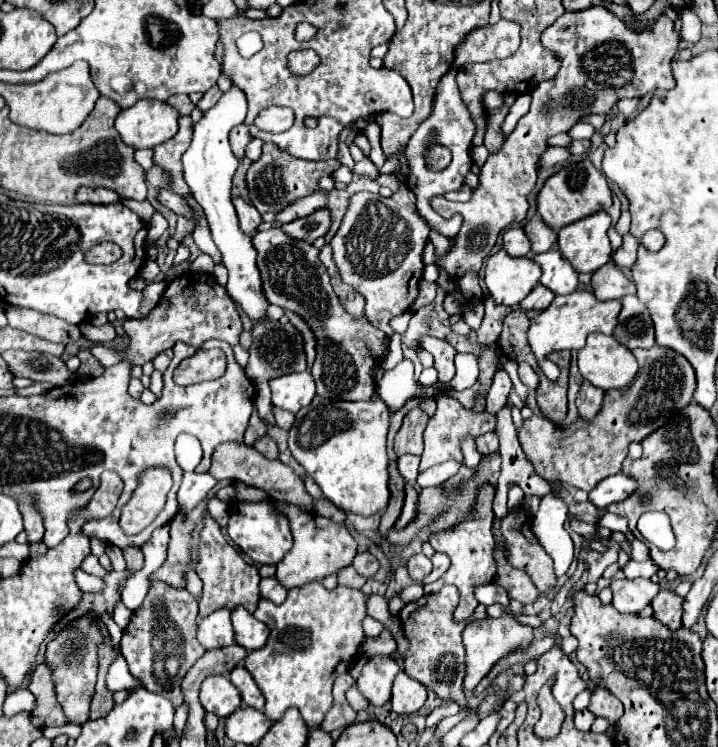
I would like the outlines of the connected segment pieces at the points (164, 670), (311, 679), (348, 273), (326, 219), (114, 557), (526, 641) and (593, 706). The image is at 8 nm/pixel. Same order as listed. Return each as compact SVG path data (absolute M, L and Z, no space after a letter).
M153 581L143 605L133 613L127 629L123 629L123 639L121 639L121 651L127 659L129 673L143 683L147 691L161 693L163 697L169 697L175 707L183 703L183 691L181 691L181 681L185 673L193 667L193 663L205 653L203 645L197 641L197 599L191 597L189 591L185 589L173 589L171 585L163 581Z
M307 583L303 587L291 589L281 605L275 605L267 599L259 601L259 607L253 615L269 627L271 635L265 647L251 651L245 657L245 667L253 675L255 683L259 685L265 697L265 715L271 721L279 721L287 709L295 707L301 711L301 717L307 723L307 727L321 725L325 713L333 705L333 681L341 673L349 671L351 661L359 655L359 649L365 641L363 619L367 615L367 597L367 593L349 587L337 587L335 591L327 591L321 583Z
M401 187L391 197L381 197L381 195L373 195L373 193L353 195L351 205L345 213L345 219L343 219L337 235L331 241L333 261L339 269L341 279L365 297L365 317L371 319L371 325L375 325L377 329L387 333L387 337L393 335L393 329L389 325L391 317L409 309L409 305L417 297L415 285L423 277L421 253L423 253L427 237L429 237L429 227L415 213L415 193L409 187Z
M317 209L307 217L295 219L291 223L281 225L283 233L287 233L293 239L301 239L307 243L313 243L317 237L323 237L331 227L331 217L329 209Z
M107 545L107 555L109 555L109 559L111 559L113 571L123 571L123 569L125 569L125 559L123 559L123 553L121 553L119 547Z
M501 615L497 619L483 619L483 621L471 621L465 631L463 631L463 645L465 645L465 689L473 691L479 681L491 671L491 667L507 657L509 653L517 651L517 649L527 649L533 641L533 627L529 625L521 625L517 623L511 615Z
M595 687L591 691L591 703L587 709L595 717L605 717L611 723L615 723L623 715L623 703L613 693L609 693L607 689L601 689L601 687Z

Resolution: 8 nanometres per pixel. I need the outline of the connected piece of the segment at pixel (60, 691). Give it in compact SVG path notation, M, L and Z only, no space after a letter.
M81 617L73 621L61 635L57 635L47 645L47 663L53 665L53 679L57 699L69 719L69 723L83 725L89 719L89 705L95 693L95 679L97 679L97 645L103 641L99 627L93 623L93 617Z

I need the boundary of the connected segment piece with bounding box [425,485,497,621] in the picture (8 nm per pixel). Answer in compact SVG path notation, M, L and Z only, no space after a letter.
M483 485L479 489L477 507L469 515L469 519L465 523L457 525L455 529L431 535L431 541L429 541L435 551L445 553L449 557L451 565L439 581L435 581L431 585L425 585L425 593L437 593L443 585L455 585L459 589L459 605L453 613L455 621L465 621L475 611L477 599L471 593L473 587L481 585L481 583L491 583L493 577L495 577L495 569L497 569L495 559L493 559L495 543L493 543L493 535L491 535L491 501L493 501L493 495L495 495L495 489L491 485Z

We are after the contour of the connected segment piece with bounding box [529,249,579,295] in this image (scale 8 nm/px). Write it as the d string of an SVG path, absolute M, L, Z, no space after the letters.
M557 249L529 257L541 265L541 283L555 295L567 295L577 289L577 271Z

